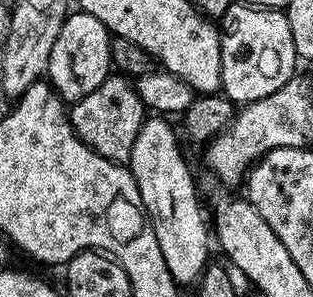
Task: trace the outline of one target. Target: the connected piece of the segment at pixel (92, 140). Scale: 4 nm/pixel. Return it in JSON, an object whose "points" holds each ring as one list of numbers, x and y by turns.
{"points":[[112,75,105,79,105,83,101,83,101,87,97,87,97,91,89,91,89,95,85,95,85,99,74,102,70,106,69,116,75,134,93,152,109,159,114,165,126,166,133,155,133,142,136,141,145,120,145,108,142,99,138,97,138,91,135,90,134,84,126,76]]}

